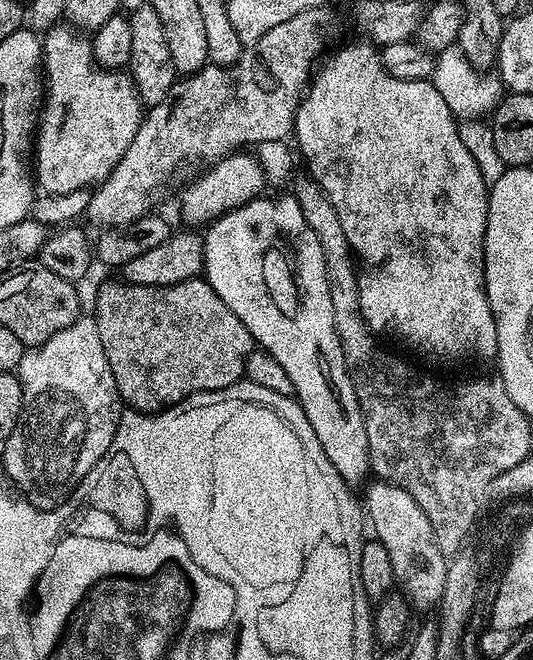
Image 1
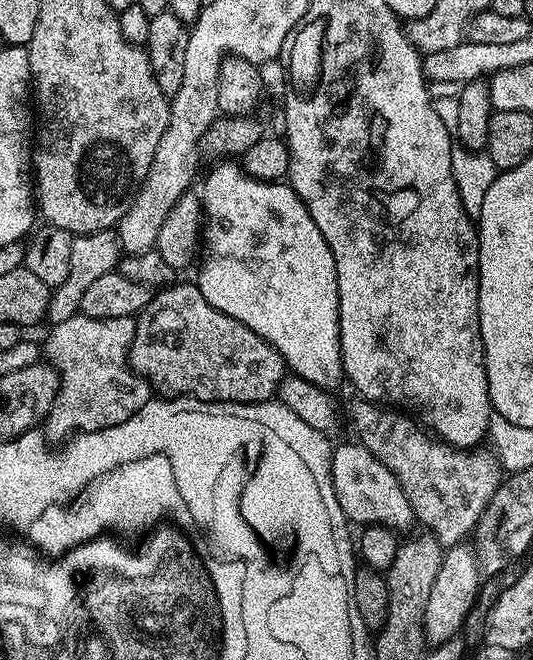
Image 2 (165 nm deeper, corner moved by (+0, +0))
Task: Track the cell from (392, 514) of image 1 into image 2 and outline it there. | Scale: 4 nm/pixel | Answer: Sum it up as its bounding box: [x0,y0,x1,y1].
[330,442,413,534]

